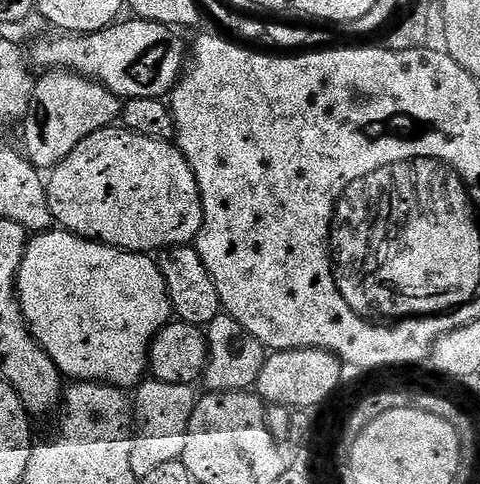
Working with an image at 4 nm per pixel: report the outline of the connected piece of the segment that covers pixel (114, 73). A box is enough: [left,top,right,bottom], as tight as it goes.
[30,20,186,99]

